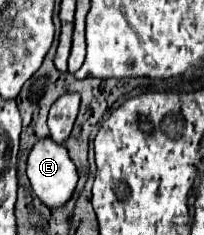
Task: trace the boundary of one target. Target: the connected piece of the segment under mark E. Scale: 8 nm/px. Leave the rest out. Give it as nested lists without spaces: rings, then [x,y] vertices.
[[[50,137],[40,139],[28,155],[28,179],[34,193],[44,205],[64,205],[76,187],[76,165],[68,157],[68,149]]]

